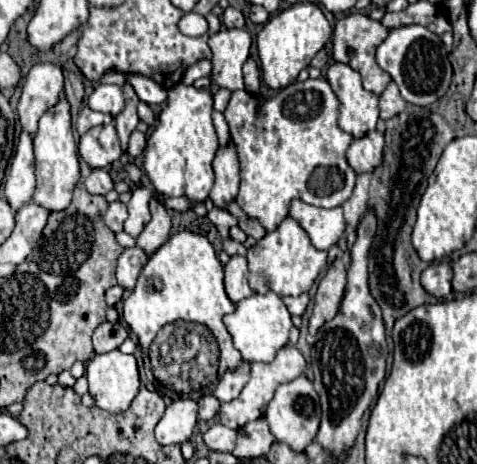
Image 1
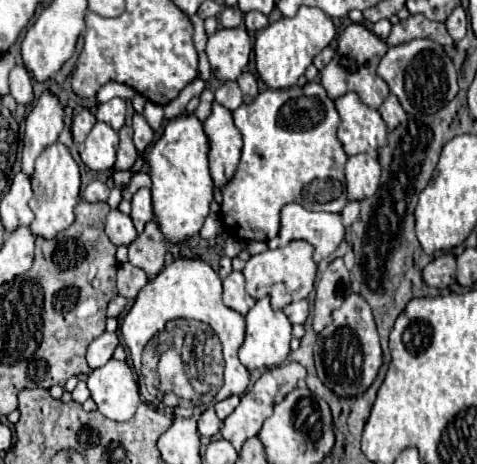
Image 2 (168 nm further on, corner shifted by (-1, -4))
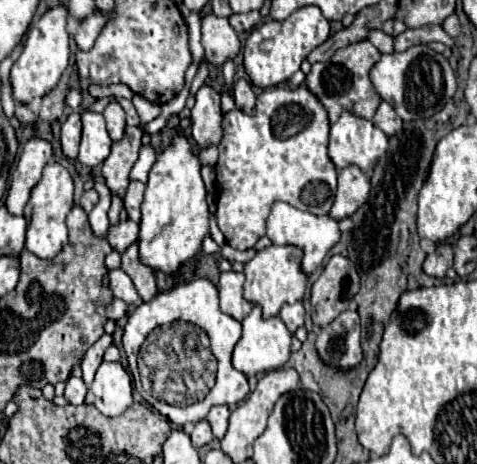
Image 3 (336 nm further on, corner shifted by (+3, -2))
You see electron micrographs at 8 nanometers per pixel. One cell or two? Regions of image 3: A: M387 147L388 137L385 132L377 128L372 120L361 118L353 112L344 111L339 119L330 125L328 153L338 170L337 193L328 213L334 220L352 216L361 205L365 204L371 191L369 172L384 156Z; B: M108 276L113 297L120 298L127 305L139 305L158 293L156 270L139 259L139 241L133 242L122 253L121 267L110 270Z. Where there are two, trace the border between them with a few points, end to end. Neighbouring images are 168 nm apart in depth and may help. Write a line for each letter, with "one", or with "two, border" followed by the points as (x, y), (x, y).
A: two, border (338, 171), (347, 164), (355, 163), (368, 172)
B: two, border (121, 267), (132, 281), (142, 300)

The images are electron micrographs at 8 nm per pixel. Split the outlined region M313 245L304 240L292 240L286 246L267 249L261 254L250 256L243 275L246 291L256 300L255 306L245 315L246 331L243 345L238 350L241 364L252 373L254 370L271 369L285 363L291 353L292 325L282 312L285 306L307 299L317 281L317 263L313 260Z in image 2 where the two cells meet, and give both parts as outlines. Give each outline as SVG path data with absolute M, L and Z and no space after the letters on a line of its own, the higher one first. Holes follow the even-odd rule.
M292 240L286 246L267 249L261 254L250 256L246 261L243 275L246 279L246 291L254 300L267 296L274 310L283 311L285 306L307 299L314 290L317 281L317 263L313 260L313 245L304 240Z
M264 296L255 303L255 306L248 310L245 315L246 331L243 345L238 350L238 358L241 364L252 373L254 370L271 369L274 366L281 366L285 363L291 353L290 342L292 338L292 325L287 315L281 310L274 310L271 307L270 298Z

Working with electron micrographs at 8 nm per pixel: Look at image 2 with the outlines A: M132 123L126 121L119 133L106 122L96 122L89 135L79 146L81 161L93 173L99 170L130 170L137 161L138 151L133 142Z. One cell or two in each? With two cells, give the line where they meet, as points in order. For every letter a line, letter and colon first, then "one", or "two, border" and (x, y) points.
A: two, border (118, 133), (119, 140), (115, 161), (112, 165), (113, 169)

